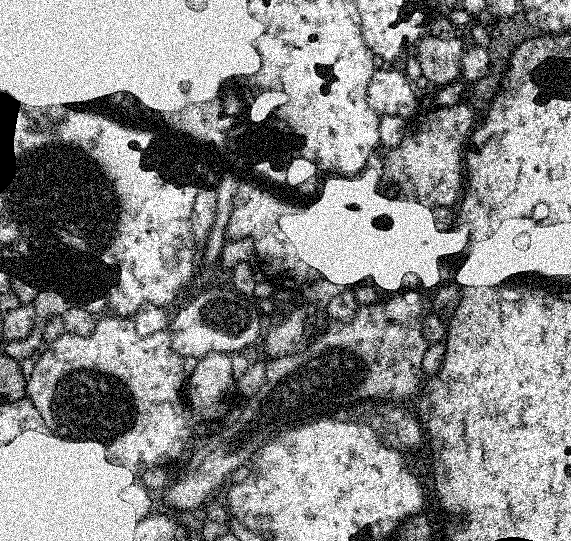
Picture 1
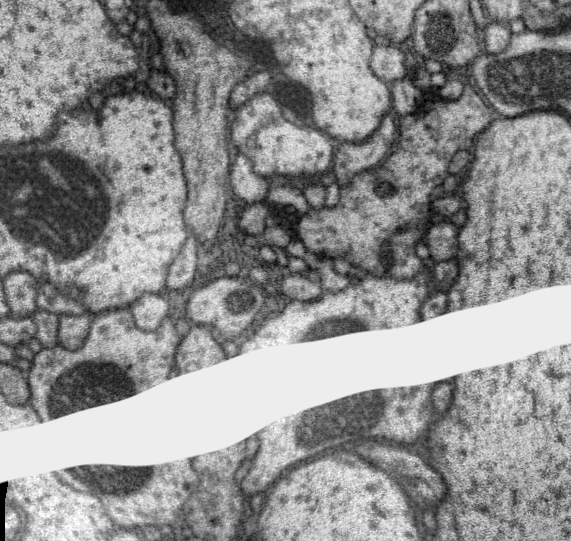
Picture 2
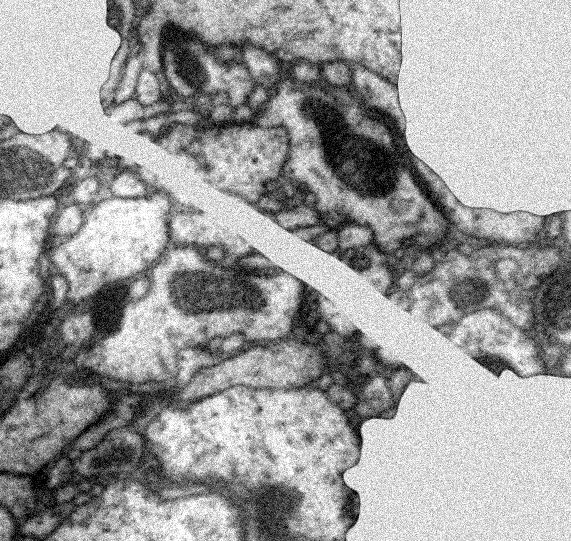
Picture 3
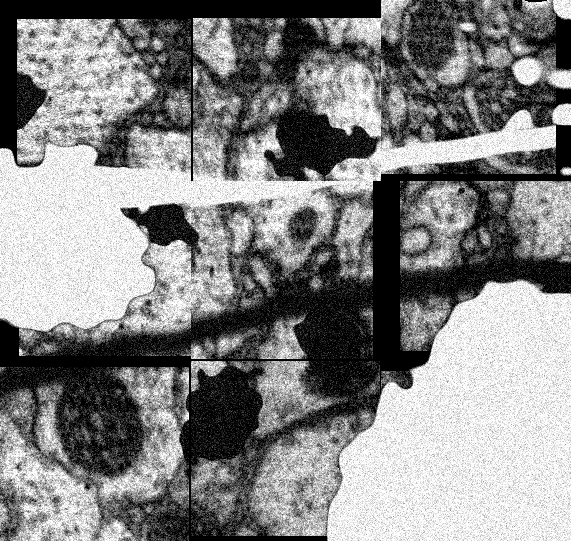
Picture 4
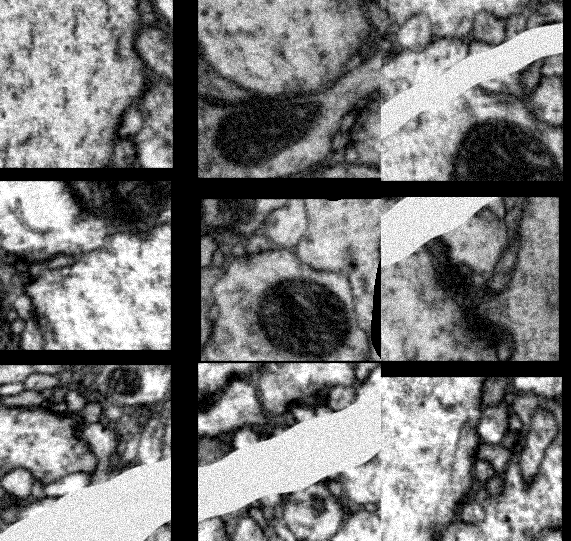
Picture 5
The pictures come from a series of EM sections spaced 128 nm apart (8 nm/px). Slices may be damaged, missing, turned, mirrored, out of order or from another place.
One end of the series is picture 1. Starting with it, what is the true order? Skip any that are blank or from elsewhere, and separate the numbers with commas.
1, 5, 2, 4, 3

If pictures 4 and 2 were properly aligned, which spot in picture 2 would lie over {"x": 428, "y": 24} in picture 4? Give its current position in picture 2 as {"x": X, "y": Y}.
{"x": 440, "y": 18}

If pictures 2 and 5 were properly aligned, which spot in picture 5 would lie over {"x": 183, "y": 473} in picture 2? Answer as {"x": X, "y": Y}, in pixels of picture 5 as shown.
{"x": 223, "y": 299}

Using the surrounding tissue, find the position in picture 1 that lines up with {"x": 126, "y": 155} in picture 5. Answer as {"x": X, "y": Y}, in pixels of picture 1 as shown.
{"x": 439, "y": 317}

